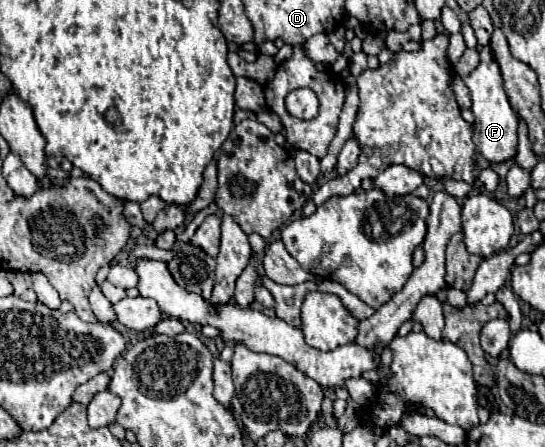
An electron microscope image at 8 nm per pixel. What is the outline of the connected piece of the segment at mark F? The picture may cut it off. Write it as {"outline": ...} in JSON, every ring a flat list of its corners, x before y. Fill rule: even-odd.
{"outline":[[484,47,480,51,480,65,464,79,466,87,470,89,472,97,472,113,476,117,474,121,474,145,476,151,488,159,490,163,504,163,516,157,518,147,518,117,512,111,508,97,504,93,504,81,500,75,500,67,496,65,496,59,492,57,490,47]]}

